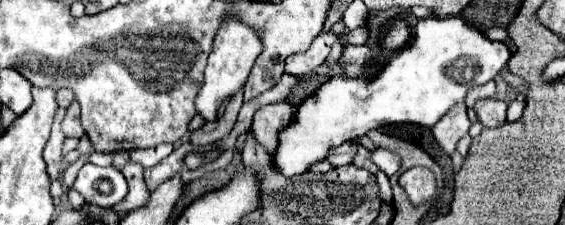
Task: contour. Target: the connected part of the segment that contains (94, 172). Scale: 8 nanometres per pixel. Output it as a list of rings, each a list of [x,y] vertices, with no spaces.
[[[85,164],[79,170],[71,190],[77,190],[85,198],[87,204],[111,208],[125,198],[127,180],[117,168]]]

